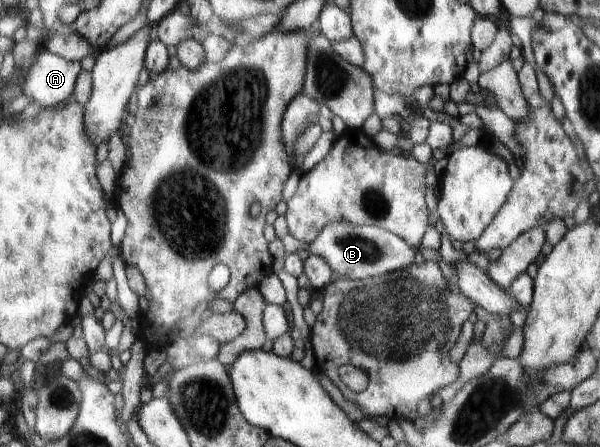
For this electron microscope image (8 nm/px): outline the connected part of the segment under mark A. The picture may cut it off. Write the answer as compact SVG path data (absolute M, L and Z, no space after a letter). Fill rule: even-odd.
M41 46L33 70L27 76L25 82L25 94L31 96L31 103L37 102L43 108L55 108L55 106L63 106L63 104L74 101L76 85L79 76L83 73L83 66L80 61L71 61L63 56L59 56L49 49Z

